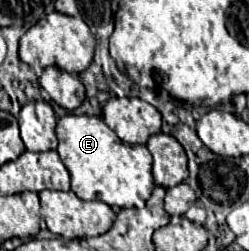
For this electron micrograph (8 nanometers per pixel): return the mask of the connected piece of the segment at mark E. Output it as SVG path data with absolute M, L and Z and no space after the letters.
M67 113L57 121L57 139L59 147L57 153L67 167L71 175L71 191L81 199L97 199L107 205L117 207L145 207L151 191L153 191L152 156L145 145L129 145L117 139L117 135L103 123L101 117L89 117L89 115L73 115Z

